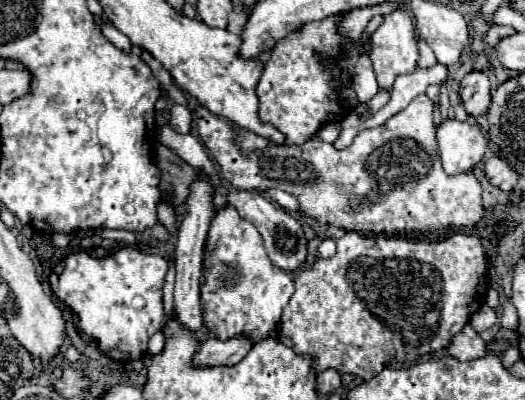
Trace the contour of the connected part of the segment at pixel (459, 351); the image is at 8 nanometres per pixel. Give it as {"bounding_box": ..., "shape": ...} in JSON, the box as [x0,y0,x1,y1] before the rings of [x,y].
{"bounding_box":[447,323,487,361],"shape":[[[469,323],[467,327],[463,327],[459,335],[455,335],[455,339],[451,339],[451,343],[447,345],[447,353],[459,361],[479,359],[487,355],[487,343],[479,337],[479,333]]]}

